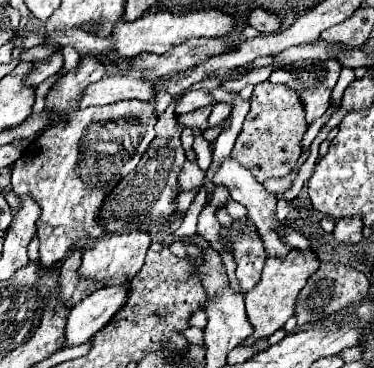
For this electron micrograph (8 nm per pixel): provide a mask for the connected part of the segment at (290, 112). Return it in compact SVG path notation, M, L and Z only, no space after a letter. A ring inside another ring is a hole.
M264 81L254 87L250 103L252 107L232 149L232 159L244 165L260 183L270 177L286 177L302 155L302 139L308 129L302 99L298 99L298 93L286 85L272 85Z

